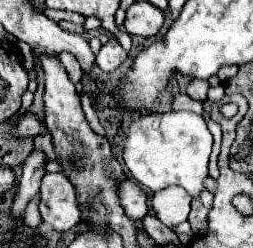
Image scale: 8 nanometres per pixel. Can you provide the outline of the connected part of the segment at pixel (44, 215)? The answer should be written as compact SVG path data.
M63 171L47 173L41 179L39 193L39 213L43 223L51 225L55 231L69 231L79 223L81 211L77 207L75 189Z

